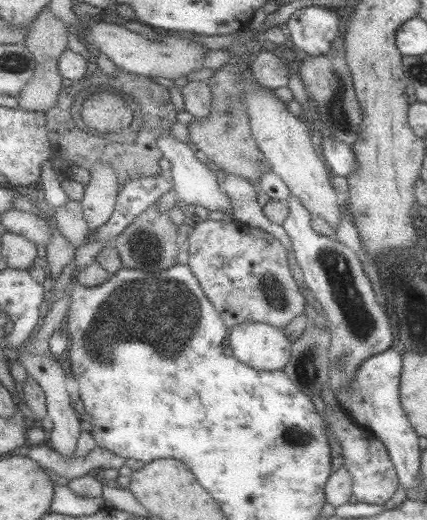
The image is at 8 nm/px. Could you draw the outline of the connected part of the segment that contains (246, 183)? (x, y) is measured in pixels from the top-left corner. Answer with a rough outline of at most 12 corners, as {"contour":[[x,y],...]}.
{"contour":[[228,172],[223,188],[235,220],[259,227],[293,251],[291,238],[257,202],[252,179]]}

